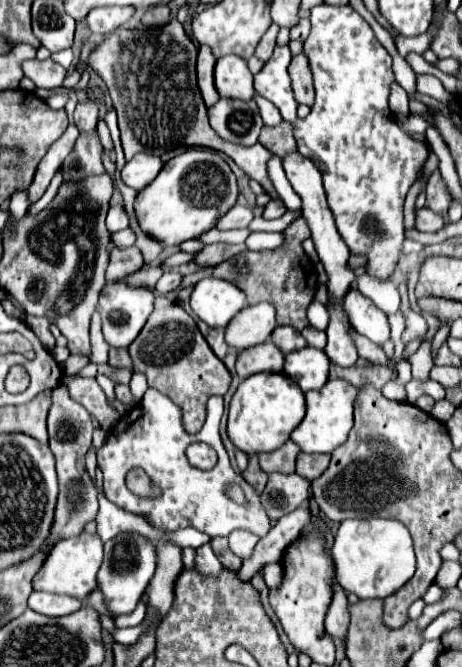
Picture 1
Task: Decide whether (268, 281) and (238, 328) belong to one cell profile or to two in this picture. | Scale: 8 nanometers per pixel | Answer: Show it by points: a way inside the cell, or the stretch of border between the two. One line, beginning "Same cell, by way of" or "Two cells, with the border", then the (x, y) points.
Two cells, with the border (248, 306), (258, 305), (262, 302), (270, 303), (273, 307), (275, 307), (276, 322), (278, 323), (278, 326)

